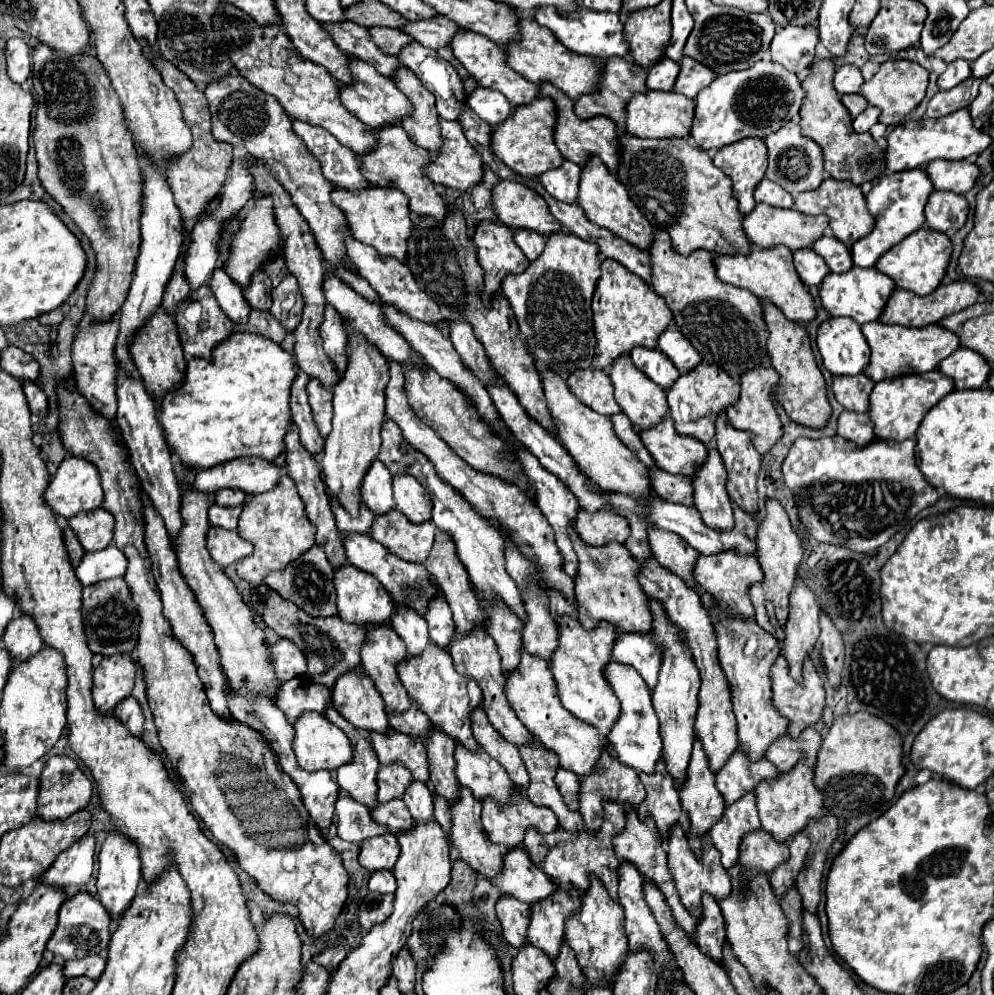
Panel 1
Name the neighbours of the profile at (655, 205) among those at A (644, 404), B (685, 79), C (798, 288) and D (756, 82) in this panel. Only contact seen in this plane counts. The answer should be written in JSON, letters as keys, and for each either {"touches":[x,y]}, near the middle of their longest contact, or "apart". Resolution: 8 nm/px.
{"A":"apart","B":"apart","C":{"touches":[735,254]},"D":{"touches":[696,145]}}

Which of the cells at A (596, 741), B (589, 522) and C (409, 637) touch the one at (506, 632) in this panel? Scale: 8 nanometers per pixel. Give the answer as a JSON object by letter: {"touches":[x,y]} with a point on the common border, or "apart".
{"A":{"touches":[517,664]},"B":"apart","C":"apart"}

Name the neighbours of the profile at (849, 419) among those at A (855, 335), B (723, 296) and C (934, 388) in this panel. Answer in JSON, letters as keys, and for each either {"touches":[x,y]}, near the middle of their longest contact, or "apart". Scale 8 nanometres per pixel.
{"A":"apart","B":"apart","C":{"touches":[872,425]}}

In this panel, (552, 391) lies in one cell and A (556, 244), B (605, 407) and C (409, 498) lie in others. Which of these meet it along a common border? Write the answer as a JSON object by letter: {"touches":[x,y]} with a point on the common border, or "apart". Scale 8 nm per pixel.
{"A":{"touches":[553,373]},"B":{"touches":[583,403]},"C":"apart"}

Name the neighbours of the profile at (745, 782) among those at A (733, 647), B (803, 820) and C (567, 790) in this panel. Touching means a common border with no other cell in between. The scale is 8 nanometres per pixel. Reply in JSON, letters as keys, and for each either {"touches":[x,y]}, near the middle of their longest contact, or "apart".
{"A":{"touches":[749,757]},"B":{"touches":[764,781]},"C":"apart"}

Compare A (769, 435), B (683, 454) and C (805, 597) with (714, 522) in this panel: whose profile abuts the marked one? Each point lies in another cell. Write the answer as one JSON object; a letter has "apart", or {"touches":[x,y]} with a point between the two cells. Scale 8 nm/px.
{"A":"apart","B":{"touches":[702,462]},"C":"apart"}

